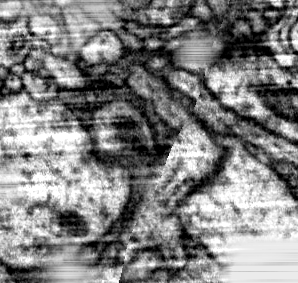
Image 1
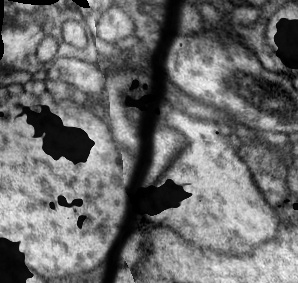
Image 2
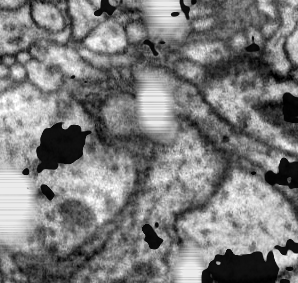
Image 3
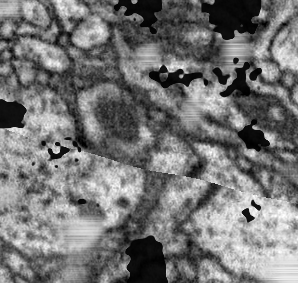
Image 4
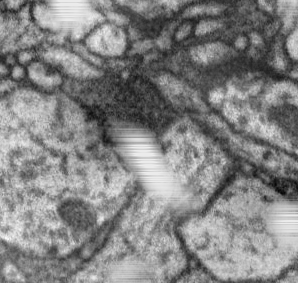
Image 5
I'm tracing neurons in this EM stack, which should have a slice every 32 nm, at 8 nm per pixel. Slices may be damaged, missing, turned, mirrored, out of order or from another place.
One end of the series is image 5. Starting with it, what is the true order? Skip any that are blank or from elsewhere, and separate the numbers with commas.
5, 3, 1, 4, 2

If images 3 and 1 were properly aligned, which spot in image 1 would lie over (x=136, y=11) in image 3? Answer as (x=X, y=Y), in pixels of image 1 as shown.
(x=132, y=23)

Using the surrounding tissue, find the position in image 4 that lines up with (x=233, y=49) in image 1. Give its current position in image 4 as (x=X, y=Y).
(x=215, y=59)

